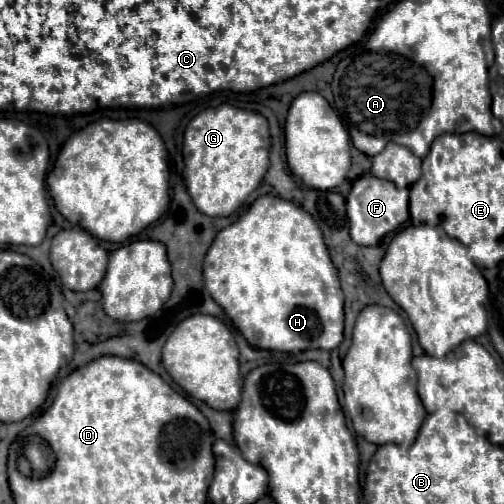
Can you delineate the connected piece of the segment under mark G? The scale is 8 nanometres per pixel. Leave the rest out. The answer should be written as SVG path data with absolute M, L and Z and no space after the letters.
M229 104L197 114L183 142L187 192L205 216L229 216L263 182L269 168L269 126L259 112L241 110Z

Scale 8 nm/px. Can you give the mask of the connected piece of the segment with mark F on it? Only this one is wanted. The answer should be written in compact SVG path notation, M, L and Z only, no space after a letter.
M361 176L353 182L353 188L347 196L347 216L353 242L361 246L377 246L385 234L397 230L403 222L409 220L409 190L399 190L395 184L389 184L389 180Z

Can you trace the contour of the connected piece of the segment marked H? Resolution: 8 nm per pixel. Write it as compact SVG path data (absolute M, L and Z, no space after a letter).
M259 196L231 226L223 228L205 254L203 280L211 298L227 312L247 342L261 350L301 352L309 348L333 350L343 340L343 290L329 258L323 234L301 206L279 196Z

